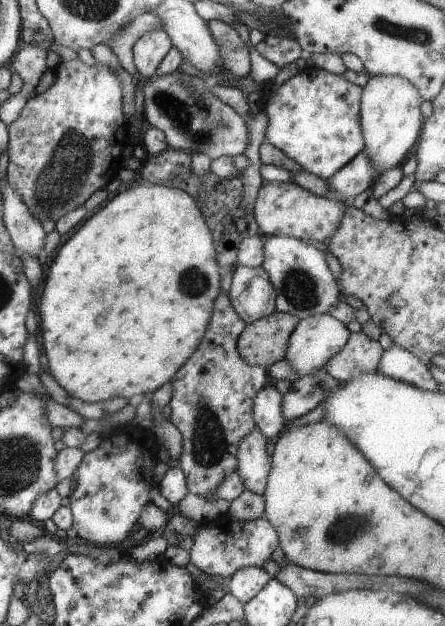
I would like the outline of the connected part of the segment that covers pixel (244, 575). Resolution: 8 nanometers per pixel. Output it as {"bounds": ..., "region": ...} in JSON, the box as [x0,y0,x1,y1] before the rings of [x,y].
{"bounds":[228,565,271,604],"region":[[[256,565],[240,567],[236,573],[228,579],[229,592],[243,604],[251,601],[271,582],[264,567]]]}

